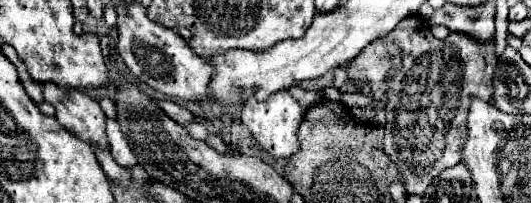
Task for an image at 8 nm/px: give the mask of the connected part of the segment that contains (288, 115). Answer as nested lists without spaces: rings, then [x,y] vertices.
[[[287,91],[275,93],[273,97],[265,99],[265,101],[255,101],[249,99],[243,105],[243,113],[241,113],[241,121],[243,125],[253,133],[255,141],[271,155],[271,157],[293,157],[295,153],[299,153],[299,139],[297,139],[297,129],[299,123],[303,121],[303,107],[289,97]]]

